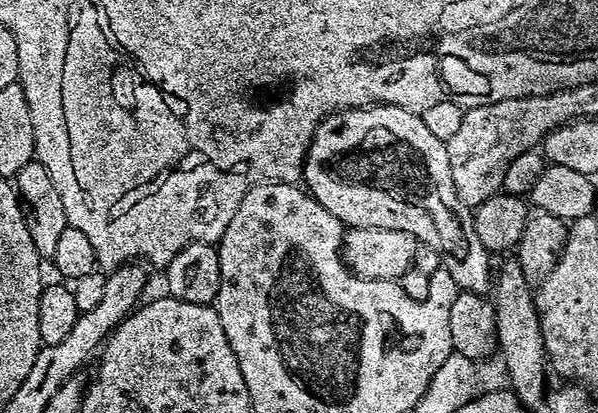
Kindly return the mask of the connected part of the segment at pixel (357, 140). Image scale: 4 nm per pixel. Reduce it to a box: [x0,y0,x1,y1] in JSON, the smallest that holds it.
[302,103,494,296]

